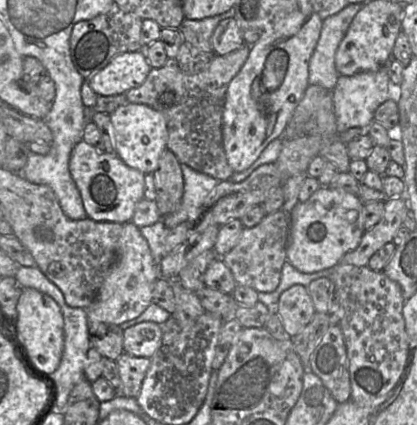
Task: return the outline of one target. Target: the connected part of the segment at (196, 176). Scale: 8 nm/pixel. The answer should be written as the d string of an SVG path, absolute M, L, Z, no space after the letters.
M181 164L181 169L184 178L181 204L176 211L163 217L165 227L171 228L186 221L219 183L219 180L193 170L185 164Z

